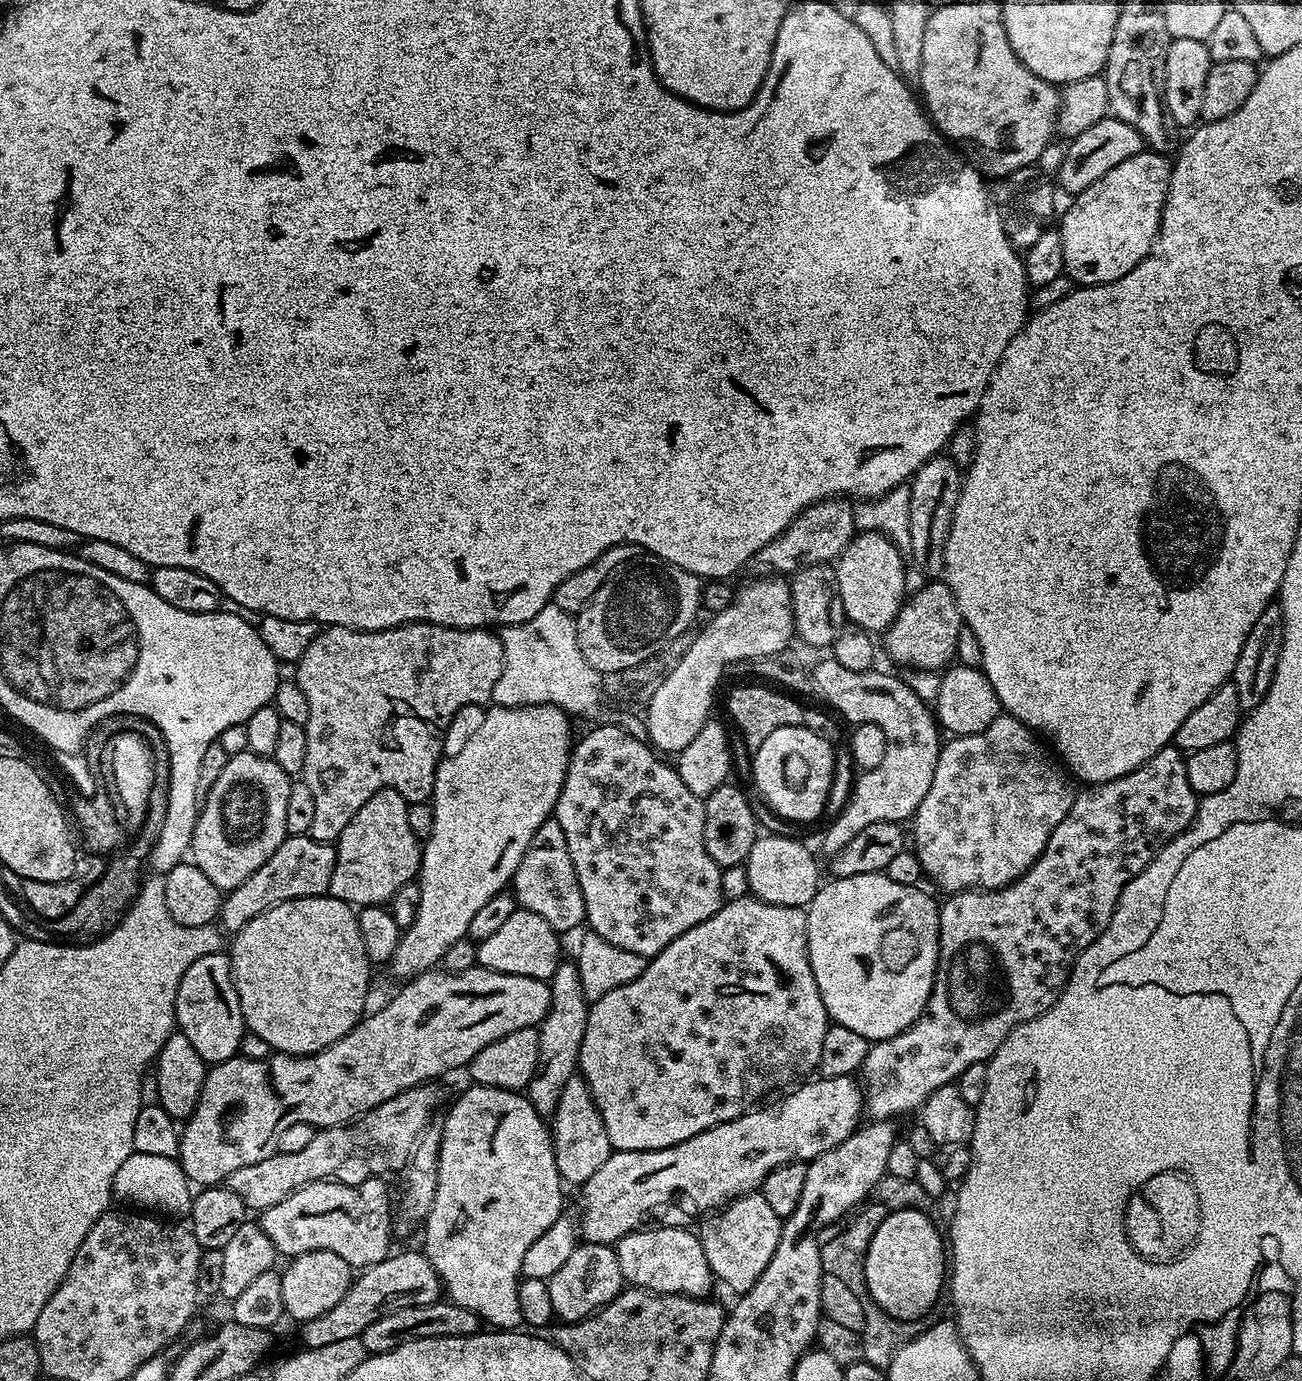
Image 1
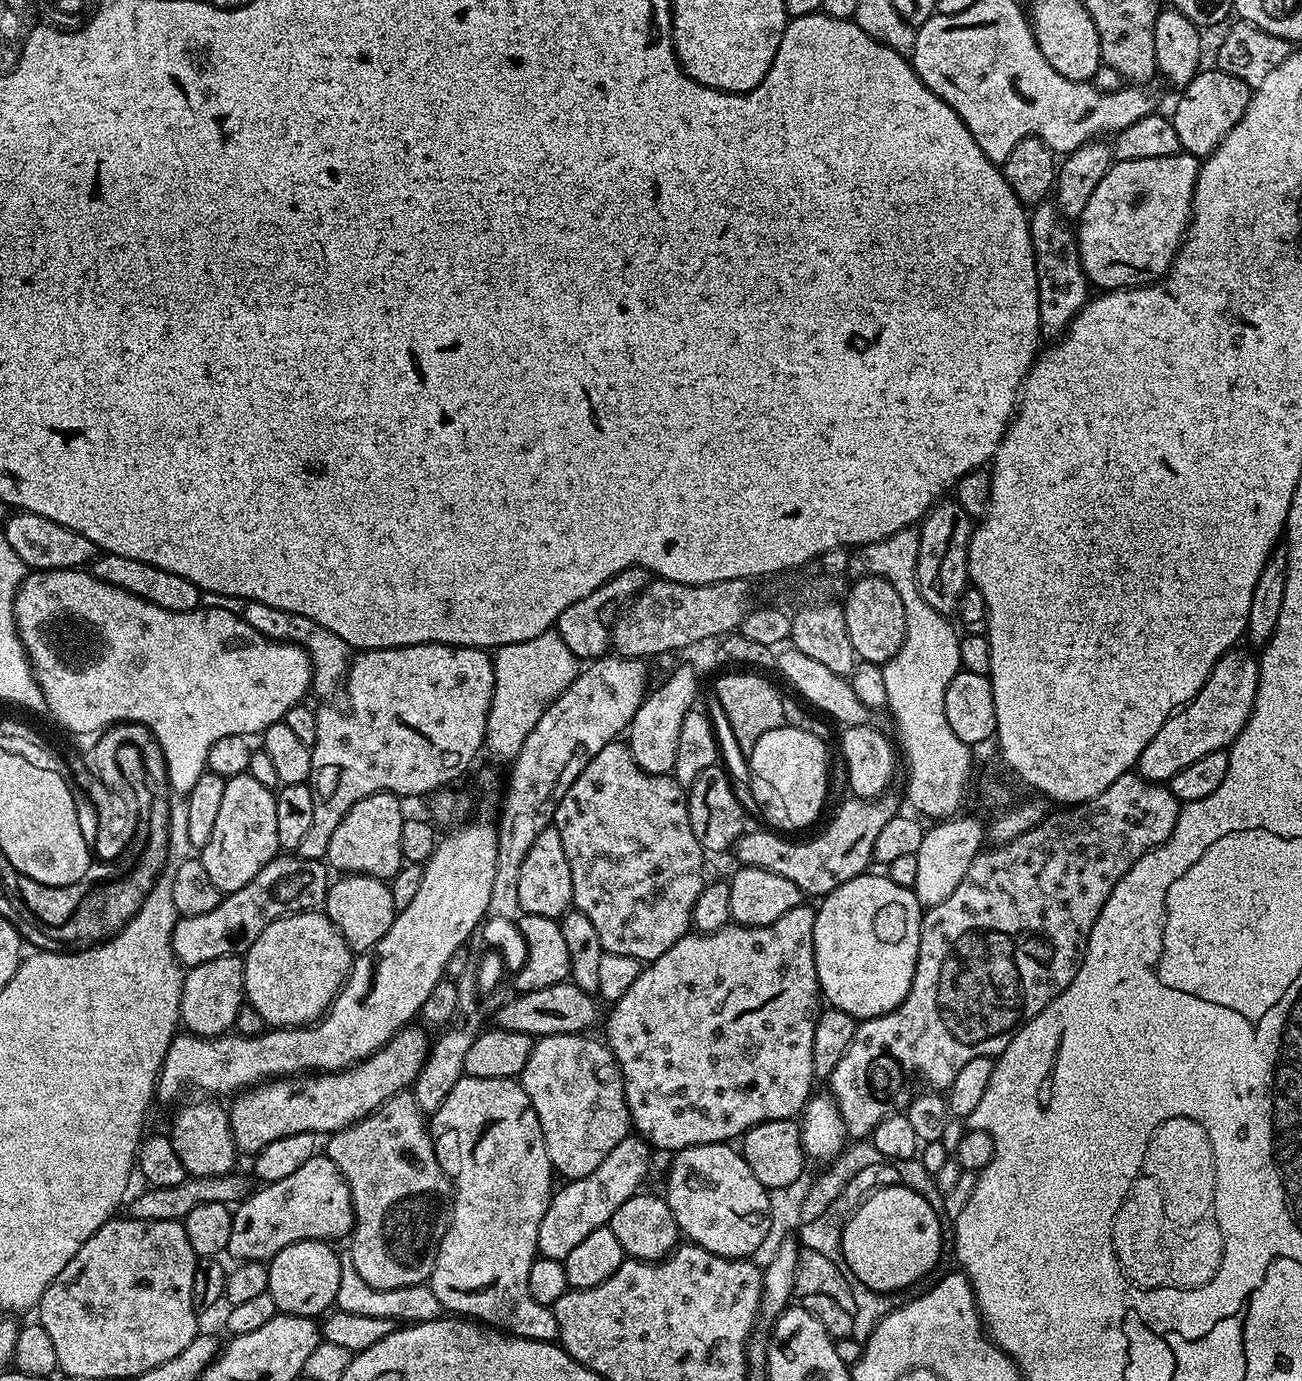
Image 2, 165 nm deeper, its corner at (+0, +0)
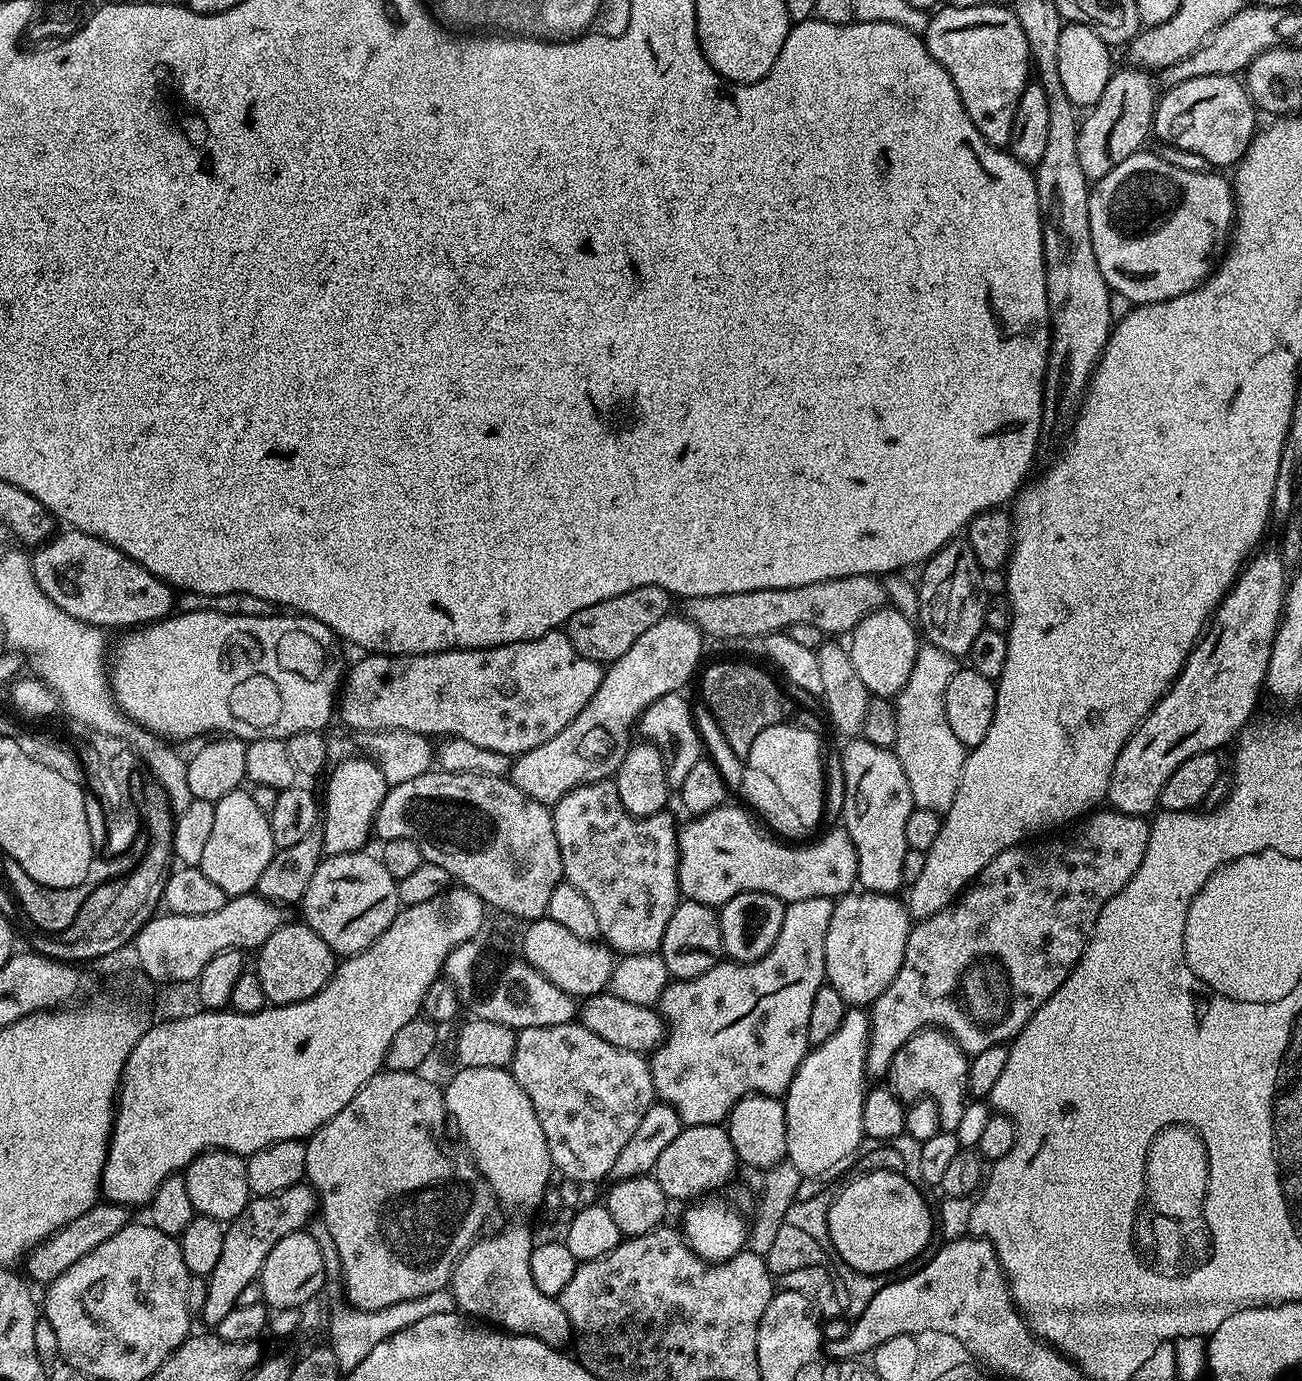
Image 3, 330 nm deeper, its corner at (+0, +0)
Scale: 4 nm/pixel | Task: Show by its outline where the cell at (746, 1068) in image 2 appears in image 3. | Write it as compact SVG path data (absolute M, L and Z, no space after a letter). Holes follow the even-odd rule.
M823 896L822 898L806 898L805 900L791 901L784 909L784 921L782 930L774 942L774 946L760 960L753 964L738 964L735 962L721 962L706 974L702 974L693 980L672 980L666 986L664 993L658 1001L658 1011L664 1018L666 1035L664 1043L651 1053L650 1063L652 1065L652 1081L657 1097L663 1103L669 1104L678 1114L681 1125L702 1126L703 1124L723 1125L727 1121L732 1108L742 1098L750 1095L783 1097L787 1093L790 1082L794 1082L794 1074L798 1066L809 1052L808 1027L810 1026L810 1005L814 1002L814 994L824 983L824 959L826 958L826 930L830 930L830 914L834 914L833 897Z

